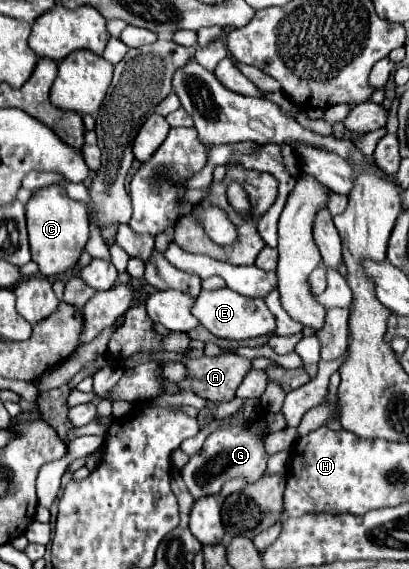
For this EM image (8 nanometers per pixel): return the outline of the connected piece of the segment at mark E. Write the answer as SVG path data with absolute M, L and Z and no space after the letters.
M228 287L222 289L214 289L214 291L200 291L200 295L196 297L194 305L192 305L192 315L214 335L214 337L222 337L222 339L252 339L252 337L260 337L264 333L272 333L276 329L276 319L270 313L270 309L266 307L266 303L262 299L252 299L252 297L244 297Z

